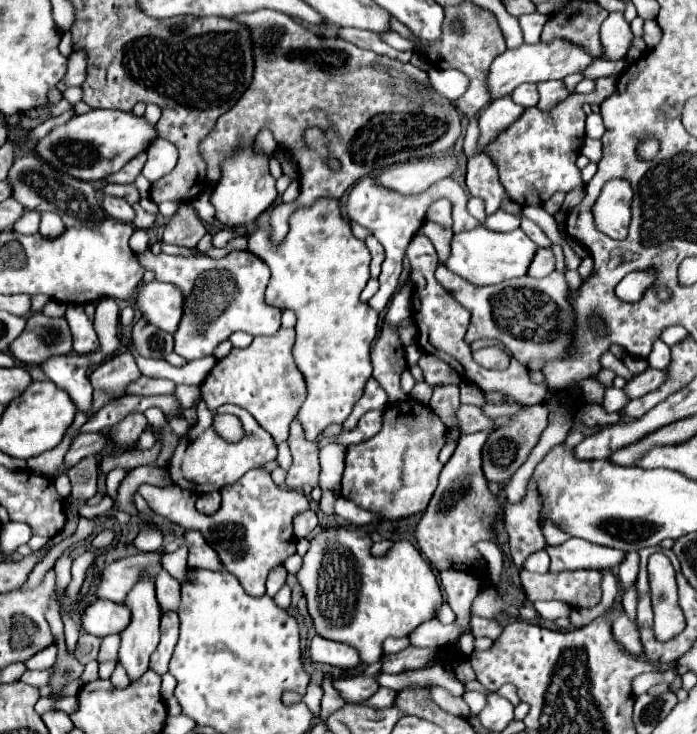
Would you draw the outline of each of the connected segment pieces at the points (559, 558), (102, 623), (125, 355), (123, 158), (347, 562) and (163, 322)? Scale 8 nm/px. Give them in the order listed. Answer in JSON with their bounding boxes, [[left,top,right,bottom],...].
[[550,538,626,572],[80,600,130,636],[90,352,142,398],[34,110,156,182],[298,528,444,664],[134,282,182,332]]

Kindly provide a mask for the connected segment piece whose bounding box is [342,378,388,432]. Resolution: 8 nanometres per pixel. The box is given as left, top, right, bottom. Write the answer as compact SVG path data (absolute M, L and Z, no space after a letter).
M370 378L370 380L366 382L366 388L364 388L362 398L356 402L352 414L344 420L342 430L348 432L348 430L356 428L356 424L358 424L358 420L360 420L362 414L366 414L368 410L384 410L386 404L388 404L388 398L386 398L384 390L382 390L380 384L376 382L376 378Z

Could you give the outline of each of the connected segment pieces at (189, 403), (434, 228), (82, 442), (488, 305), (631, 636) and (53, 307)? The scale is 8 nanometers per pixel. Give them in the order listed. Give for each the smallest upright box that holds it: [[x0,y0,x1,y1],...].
[[166,386,200,420],[420,222,452,262],[64,432,106,468],[436,266,574,370],[612,610,644,656],[42,300,66,316]]

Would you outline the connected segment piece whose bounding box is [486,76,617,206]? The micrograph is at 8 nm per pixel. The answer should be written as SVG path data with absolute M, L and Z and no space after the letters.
M612 76L600 77L596 80L596 88L592 92L574 92L548 112L528 108L508 130L504 130L494 142L488 144L486 152L490 152L492 160L496 162L500 182L512 202L520 206L542 206L556 192L570 192L582 184L580 170L576 168L576 158L584 142L582 104L600 104L615 91L616 82L616 78Z

